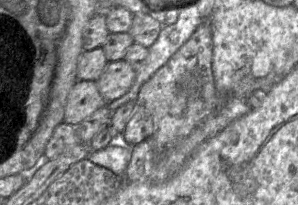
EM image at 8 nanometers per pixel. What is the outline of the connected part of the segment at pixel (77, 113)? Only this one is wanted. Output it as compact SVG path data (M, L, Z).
M77 81L68 94L63 122L76 126L106 105L95 81Z

